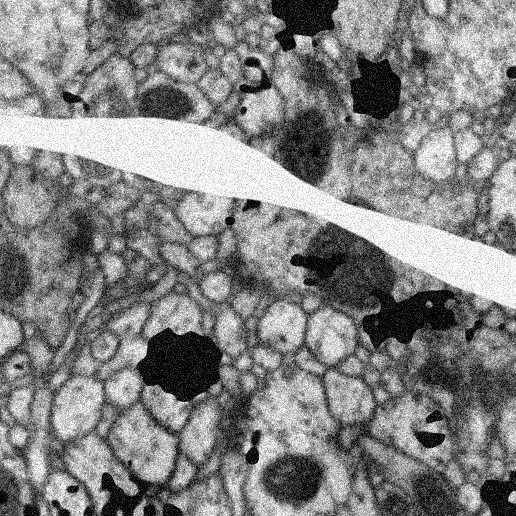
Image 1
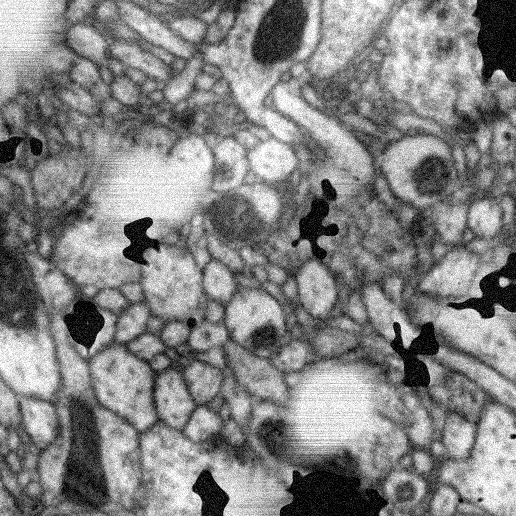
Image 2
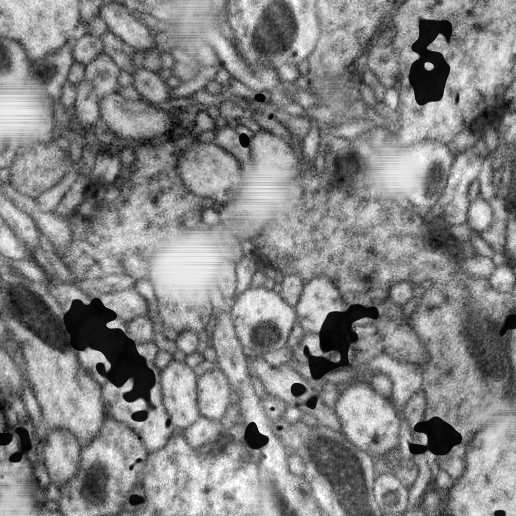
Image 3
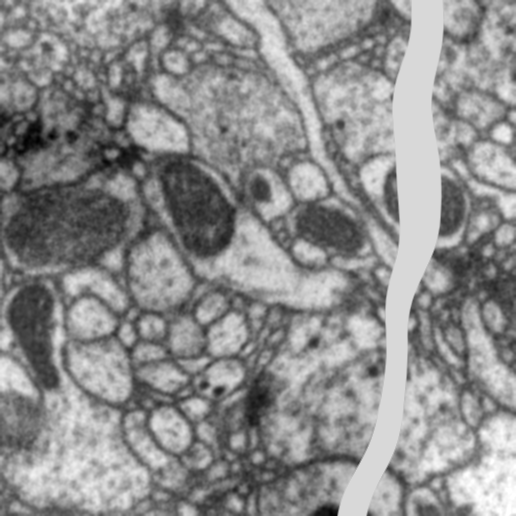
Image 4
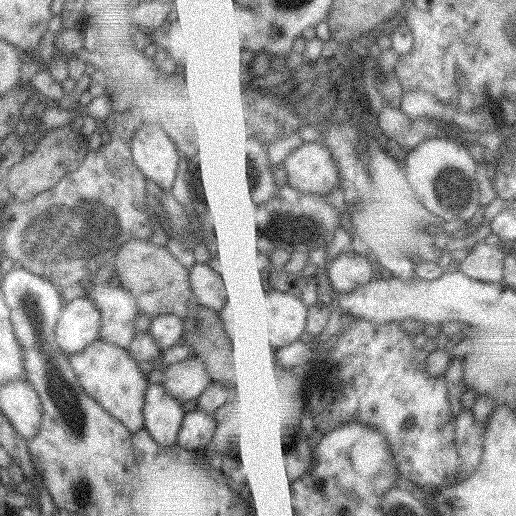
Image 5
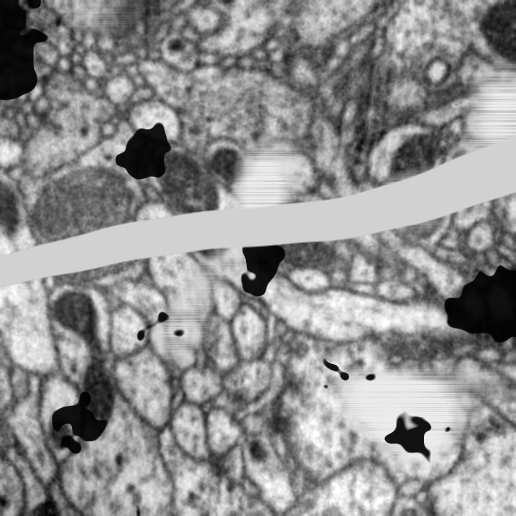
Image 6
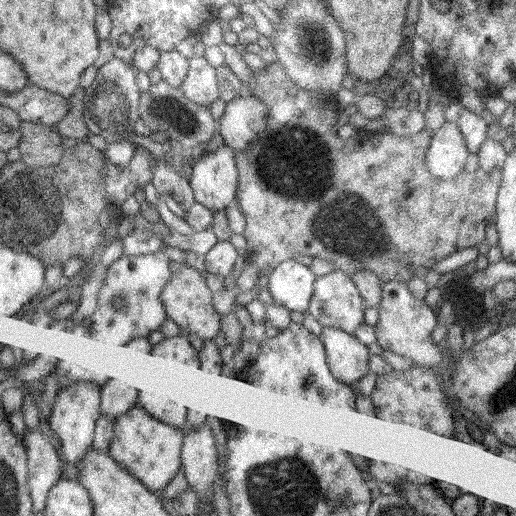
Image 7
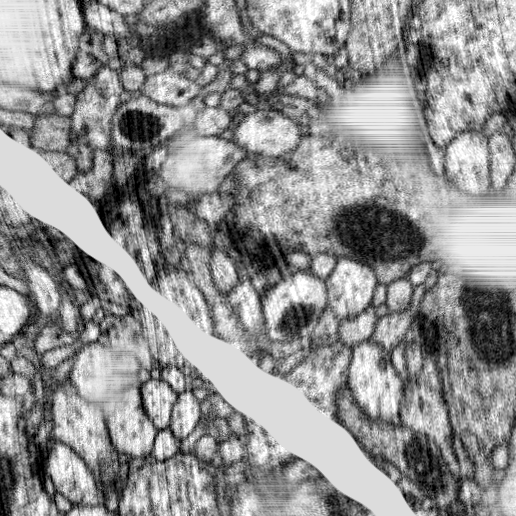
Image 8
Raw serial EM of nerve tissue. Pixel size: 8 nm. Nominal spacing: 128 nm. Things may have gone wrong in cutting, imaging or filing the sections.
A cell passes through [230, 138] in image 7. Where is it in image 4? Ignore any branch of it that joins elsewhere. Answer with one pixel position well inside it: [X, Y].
[307, 183]

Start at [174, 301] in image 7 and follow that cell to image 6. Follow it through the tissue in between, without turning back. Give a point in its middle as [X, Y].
[186, 285]

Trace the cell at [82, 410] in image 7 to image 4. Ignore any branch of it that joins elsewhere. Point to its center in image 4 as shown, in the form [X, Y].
[90, 320]

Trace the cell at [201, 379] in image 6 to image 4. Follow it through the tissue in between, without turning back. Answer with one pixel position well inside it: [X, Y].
[160, 375]

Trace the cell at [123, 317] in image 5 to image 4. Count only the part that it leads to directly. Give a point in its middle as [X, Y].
[92, 280]

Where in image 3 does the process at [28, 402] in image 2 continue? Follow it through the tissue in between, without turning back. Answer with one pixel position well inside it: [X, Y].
[61, 453]

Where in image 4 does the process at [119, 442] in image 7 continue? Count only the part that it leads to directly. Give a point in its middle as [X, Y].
[101, 369]

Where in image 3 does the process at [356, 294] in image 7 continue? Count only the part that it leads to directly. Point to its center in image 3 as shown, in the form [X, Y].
[321, 308]

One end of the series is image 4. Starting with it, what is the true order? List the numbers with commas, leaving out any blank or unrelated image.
4, 6, 5, 2, 3, 8, 1, 7

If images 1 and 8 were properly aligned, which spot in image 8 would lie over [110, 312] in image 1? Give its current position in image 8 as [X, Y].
[114, 304]

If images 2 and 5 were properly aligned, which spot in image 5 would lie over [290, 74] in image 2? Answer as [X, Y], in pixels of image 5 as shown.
[314, 40]

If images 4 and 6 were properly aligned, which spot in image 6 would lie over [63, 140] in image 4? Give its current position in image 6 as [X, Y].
[70, 124]

